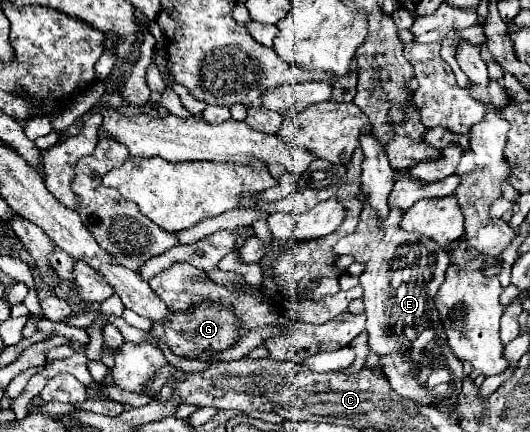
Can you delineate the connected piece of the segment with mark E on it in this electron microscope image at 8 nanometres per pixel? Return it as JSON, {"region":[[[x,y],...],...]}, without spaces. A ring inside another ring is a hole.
{"region":[[[359,189],[357,199],[363,203],[363,211],[359,217],[359,225],[353,233],[355,237],[355,261],[367,265],[365,273],[359,277],[365,287],[365,317],[367,317],[367,333],[369,333],[369,347],[371,353],[379,355],[379,363],[383,373],[391,381],[391,387],[405,397],[411,397],[421,403],[429,403],[433,407],[443,409],[443,413],[453,415],[453,401],[461,391],[463,383],[463,367],[461,361],[455,357],[447,343],[447,335],[443,331],[441,317],[435,309],[435,295],[445,281],[445,271],[449,267],[449,253],[439,247],[433,239],[423,237],[421,233],[407,233],[401,229],[403,209],[389,209],[389,217],[379,221],[379,215],[365,199],[363,189]]]}

